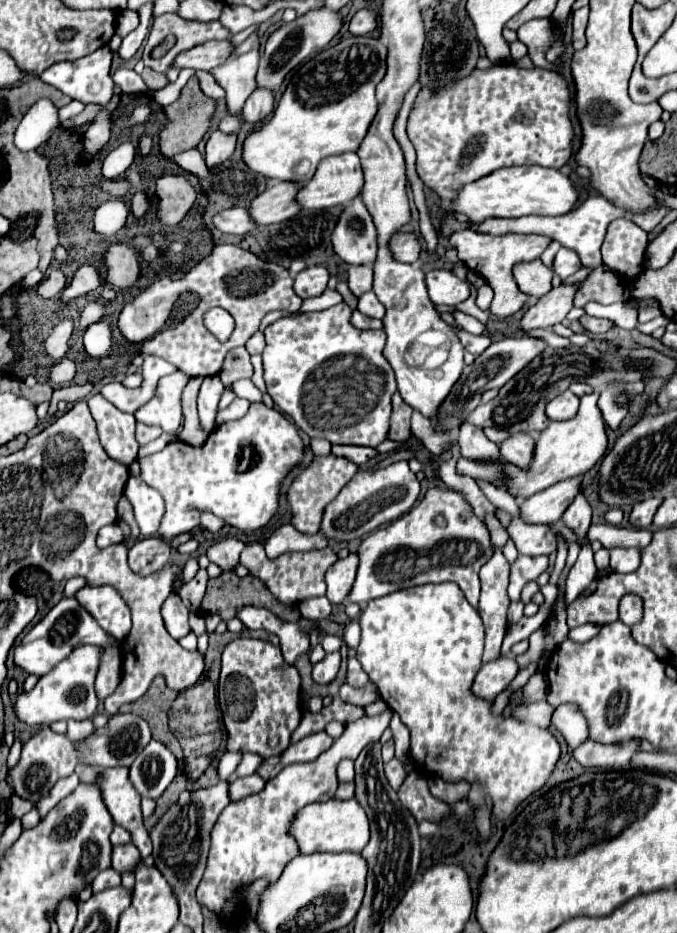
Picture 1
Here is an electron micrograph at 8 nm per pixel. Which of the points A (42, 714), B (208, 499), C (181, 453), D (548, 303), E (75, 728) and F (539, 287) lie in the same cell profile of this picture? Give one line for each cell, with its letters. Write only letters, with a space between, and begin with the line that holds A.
A
B C
D
E
F

